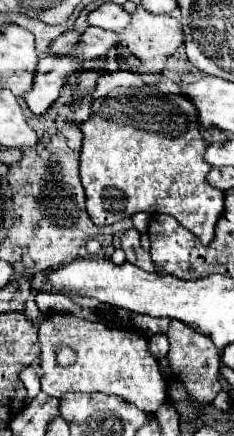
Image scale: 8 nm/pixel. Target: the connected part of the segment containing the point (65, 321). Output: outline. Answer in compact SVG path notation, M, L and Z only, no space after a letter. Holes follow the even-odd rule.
M51 314L51 316L47 316L45 322L39 326L39 342L41 342L41 368L43 368L43 372L45 372L43 378L41 378L41 390L43 390L45 394L49 394L49 396L63 396L63 394L69 394L69 392L103 392L103 394L109 394L109 396L125 398L125 402L135 404L139 410L145 410L147 414L153 414L161 404L165 404L165 396L167 396L167 392L165 392L165 380L163 380L161 372L159 372L157 360L155 360L155 358L149 354L149 350L147 350L147 338L145 338L145 336L141 338L139 332L117 330L117 327L109 326L103 321L89 322L89 320L77 318L77 316L73 316L73 314ZM61 346L69 346L71 350L75 350L75 364L69 366L69 368L61 368L61 366L57 364L57 350L59 350Z

